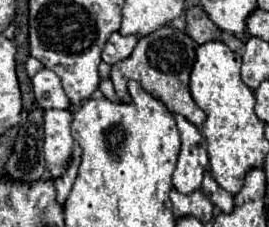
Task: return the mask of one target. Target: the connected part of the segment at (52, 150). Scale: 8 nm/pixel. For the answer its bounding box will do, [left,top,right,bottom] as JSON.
[44,110,72,178]

